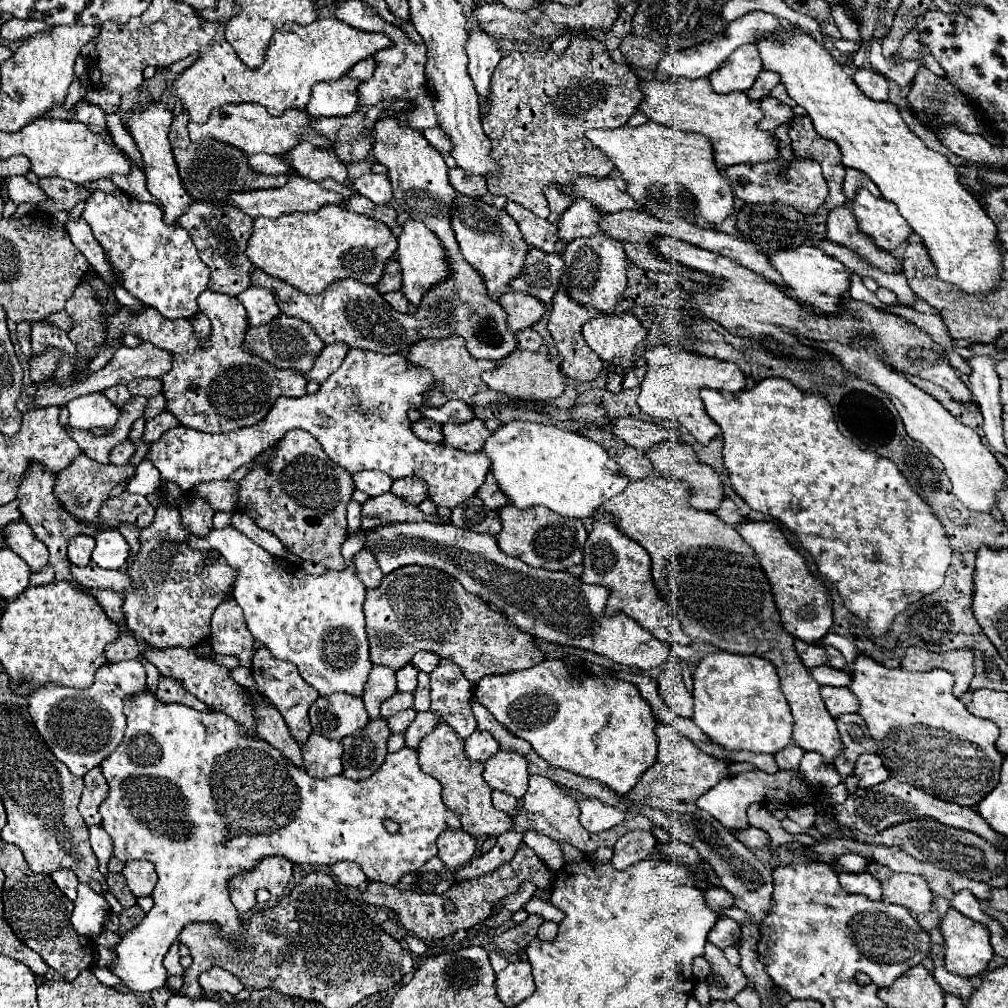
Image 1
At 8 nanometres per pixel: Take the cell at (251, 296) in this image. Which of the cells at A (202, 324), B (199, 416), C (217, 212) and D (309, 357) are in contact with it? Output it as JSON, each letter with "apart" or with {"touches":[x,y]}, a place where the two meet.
{"A":"apart","B":{"touches":[244,310]},"C":{"touches":[244,290]},"D":{"touches":[267,322]}}

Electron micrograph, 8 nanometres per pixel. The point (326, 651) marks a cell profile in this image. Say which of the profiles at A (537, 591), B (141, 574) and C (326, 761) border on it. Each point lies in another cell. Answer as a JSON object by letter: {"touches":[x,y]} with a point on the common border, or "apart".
{"A":{"touches":[361,538]},"B":{"touches":[234,573]},"C":"apart"}

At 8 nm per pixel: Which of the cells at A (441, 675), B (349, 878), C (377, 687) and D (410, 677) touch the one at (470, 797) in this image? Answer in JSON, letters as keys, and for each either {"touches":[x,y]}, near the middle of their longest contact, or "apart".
{"A":{"touches":[453,730]},"B":"apart","C":"apart","D":"apart"}

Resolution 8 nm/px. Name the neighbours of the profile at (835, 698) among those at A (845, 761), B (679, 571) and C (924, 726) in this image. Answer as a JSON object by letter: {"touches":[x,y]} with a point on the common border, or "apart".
{"A":{"touches":[846,713]},"B":{"touches":[825,704]},"C":{"touches":[856,698]}}

